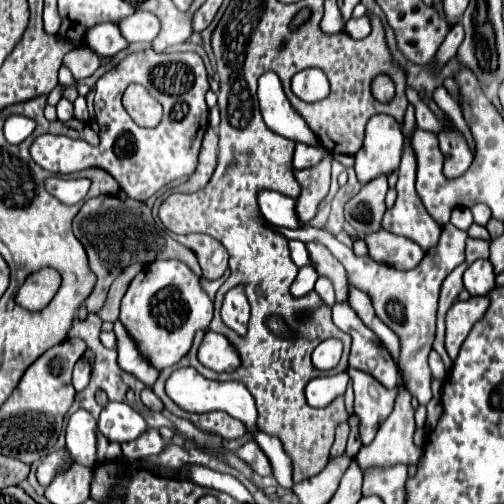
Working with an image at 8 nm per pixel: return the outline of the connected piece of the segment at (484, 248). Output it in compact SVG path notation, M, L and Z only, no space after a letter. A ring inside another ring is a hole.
M468 238L468 242L466 242L466 262L468 264L472 264L478 258L486 260L488 256L490 256L490 242Z

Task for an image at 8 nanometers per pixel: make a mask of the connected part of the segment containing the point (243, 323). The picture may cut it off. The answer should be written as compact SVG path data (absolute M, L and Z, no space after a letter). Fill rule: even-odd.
M232 288L222 304L222 320L228 328L232 328L236 334L244 336L248 332L248 318L250 318L250 308L248 300L244 296L242 288Z

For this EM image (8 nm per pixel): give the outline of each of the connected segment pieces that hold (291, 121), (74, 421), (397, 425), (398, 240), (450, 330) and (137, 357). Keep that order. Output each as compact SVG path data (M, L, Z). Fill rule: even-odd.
M266 72L259 78L257 98L262 118L272 132L294 142L319 145L317 137L304 122L304 118L286 98L282 84L274 72Z
M78 410L70 416L66 426L66 448L70 450L74 462L84 466L94 466L96 460L96 418L86 412Z
M402 374L398 378L398 396L396 396L396 404L394 404L394 410L392 414L382 422L374 442L370 446L362 446L356 460L360 464L362 470L370 468L370 466L392 466L392 464L418 464L420 456L422 456L422 450L414 446L412 442L412 436L414 436L414 430L416 430L416 422L414 422L414 408L410 404L410 392L404 388L404 380L402 380Z
M372 232L368 236L362 238L366 242L366 248L368 248L368 256L376 262L382 262L382 264L388 264L396 270L412 270L416 268L422 258L424 258L424 250L404 238L404 236L396 236L392 232Z
M472 296L466 302L456 302L446 314L446 352L456 360L462 342L466 340L472 326L486 314L490 306L488 296Z
M114 322L114 334L118 340L118 366L136 376L140 382L144 382L146 386L154 386L158 374L156 370L142 358L142 354L138 352L134 340L128 336L126 328L122 322Z

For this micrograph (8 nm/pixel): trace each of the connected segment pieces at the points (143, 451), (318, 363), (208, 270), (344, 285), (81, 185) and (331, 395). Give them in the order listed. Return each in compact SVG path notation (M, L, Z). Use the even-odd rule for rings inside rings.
M148 430L148 432L144 432L144 436L140 436L140 440L122 444L122 454L132 460L142 460L146 456L160 454L162 450L166 450L166 446L168 444L164 442L164 438L160 436L158 430Z
M328 338L314 348L311 360L316 368L326 371L330 364L338 364L340 354L342 354L342 342L336 338Z
M176 234L170 236L180 244L184 244L186 248L190 248L192 252L196 252L202 268L202 276L206 280L216 280L226 272L228 254L222 248L222 244L212 236L176 236Z
M308 242L306 250L308 250L308 256L318 276L328 276L332 280L334 290L336 290L336 302L346 302L348 300L348 280L346 280L344 266L322 244Z
M54 176L54 178L48 178L44 182L44 186L60 202L76 204L86 196L86 192L90 188L90 180L86 180L86 178L56 178Z
M336 374L336 376L322 376L314 378L306 386L306 400L314 408L324 408L328 406L336 396L342 396L348 384L348 374Z

